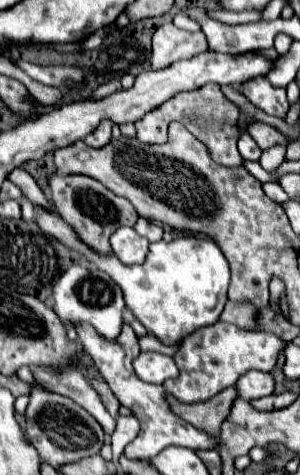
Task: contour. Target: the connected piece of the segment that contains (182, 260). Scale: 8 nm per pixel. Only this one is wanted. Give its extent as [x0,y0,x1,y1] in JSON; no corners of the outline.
[35,205,229,345]

